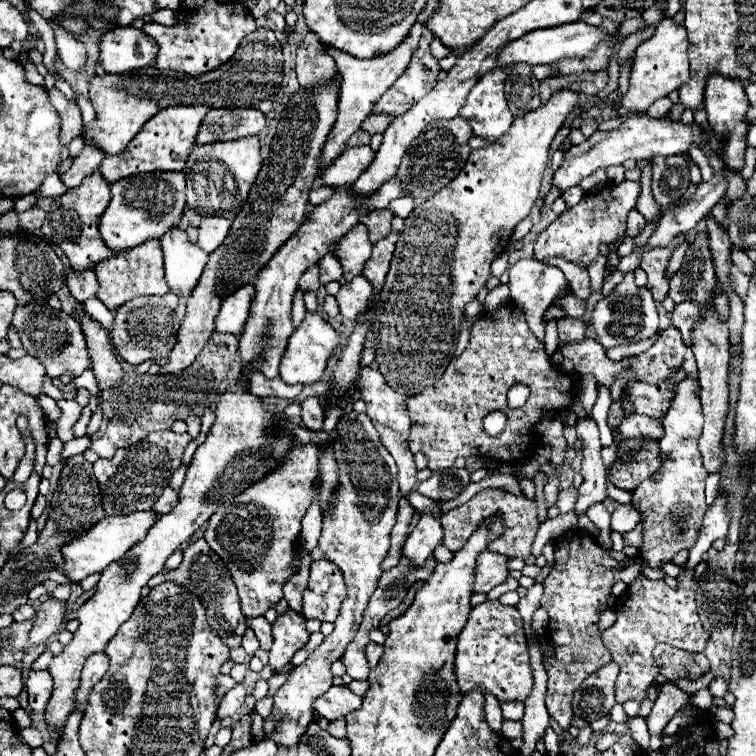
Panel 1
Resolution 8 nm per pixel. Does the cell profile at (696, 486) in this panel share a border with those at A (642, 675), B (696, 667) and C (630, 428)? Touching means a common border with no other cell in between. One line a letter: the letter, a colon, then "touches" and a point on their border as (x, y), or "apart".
A: touches (699, 529)
B: apart
C: touches (662, 429)

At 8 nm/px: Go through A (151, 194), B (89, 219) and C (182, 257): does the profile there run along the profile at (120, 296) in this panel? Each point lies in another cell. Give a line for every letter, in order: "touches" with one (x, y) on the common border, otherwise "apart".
A: touches (138, 244)
B: touches (104, 260)
C: touches (163, 265)

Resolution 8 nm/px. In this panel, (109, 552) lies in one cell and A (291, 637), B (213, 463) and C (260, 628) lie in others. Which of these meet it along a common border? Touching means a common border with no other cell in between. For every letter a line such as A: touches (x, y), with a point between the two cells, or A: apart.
A: apart
B: touches (133, 545)
C: apart

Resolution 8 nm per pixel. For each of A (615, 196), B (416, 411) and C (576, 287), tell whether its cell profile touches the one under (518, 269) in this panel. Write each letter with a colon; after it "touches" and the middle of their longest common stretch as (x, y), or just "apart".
A: touches (539, 260)
B: touches (527, 322)
C: touches (562, 271)

